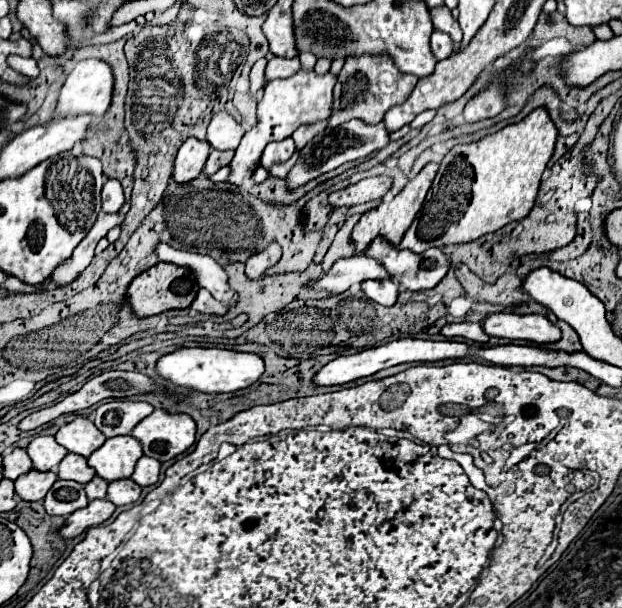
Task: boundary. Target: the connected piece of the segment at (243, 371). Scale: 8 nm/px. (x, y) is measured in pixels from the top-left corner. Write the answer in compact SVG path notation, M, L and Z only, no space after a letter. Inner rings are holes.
M194 347L194 349L178 349L170 355L164 355L158 361L158 373L162 379L178 385L178 387L188 387L194 391L202 393L230 393L238 391L244 387L250 387L260 379L264 373L264 361L254 355L254 353L238 353L230 349L204 349L204 347Z

